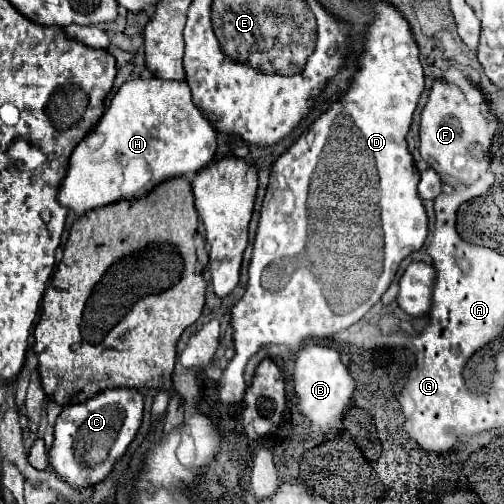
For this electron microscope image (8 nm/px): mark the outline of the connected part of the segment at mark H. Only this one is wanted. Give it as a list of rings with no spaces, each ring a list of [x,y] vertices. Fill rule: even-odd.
[[[126,81],[98,125],[76,145],[58,201],[76,217],[120,199],[140,199],[160,183],[206,169],[216,153],[216,131],[192,103],[186,81]]]

